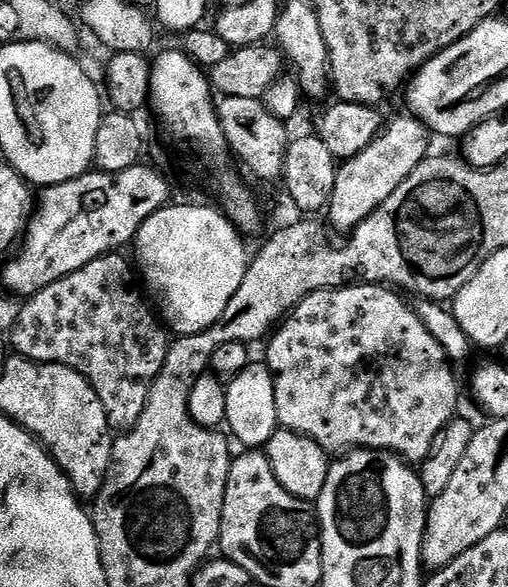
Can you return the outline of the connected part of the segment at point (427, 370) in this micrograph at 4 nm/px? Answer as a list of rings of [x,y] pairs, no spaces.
[[[352,284],[350,288],[323,288],[319,292],[310,292],[295,308],[287,313],[285,319],[270,333],[265,363],[273,378],[273,394],[277,406],[277,418],[280,425],[302,436],[308,436],[317,446],[329,454],[346,454],[357,448],[372,448],[374,452],[392,452],[408,462],[422,462],[433,446],[433,438],[441,434],[443,427],[456,419],[455,407],[459,404],[459,384],[455,381],[452,361],[443,354],[441,342],[425,330],[421,318],[414,307],[402,300],[398,291],[377,284]]]

